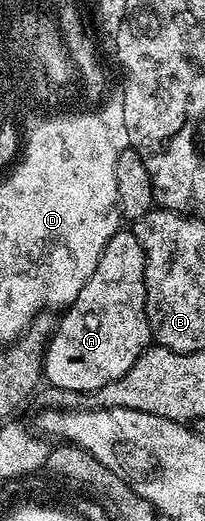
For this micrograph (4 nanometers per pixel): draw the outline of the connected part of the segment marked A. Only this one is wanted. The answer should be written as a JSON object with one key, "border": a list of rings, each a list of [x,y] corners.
{"border":[[[119,228],[112,240],[108,240],[88,284],[84,284],[76,300],[65,307],[59,317],[58,327],[46,345],[42,373],[53,389],[71,390],[79,396],[89,395],[112,380],[120,380],[120,376],[124,376],[124,372],[128,372],[128,368],[132,368],[132,364],[136,364],[138,357],[151,345],[150,325],[146,315],[145,271],[146,257],[140,240],[136,240],[133,229]]]}

